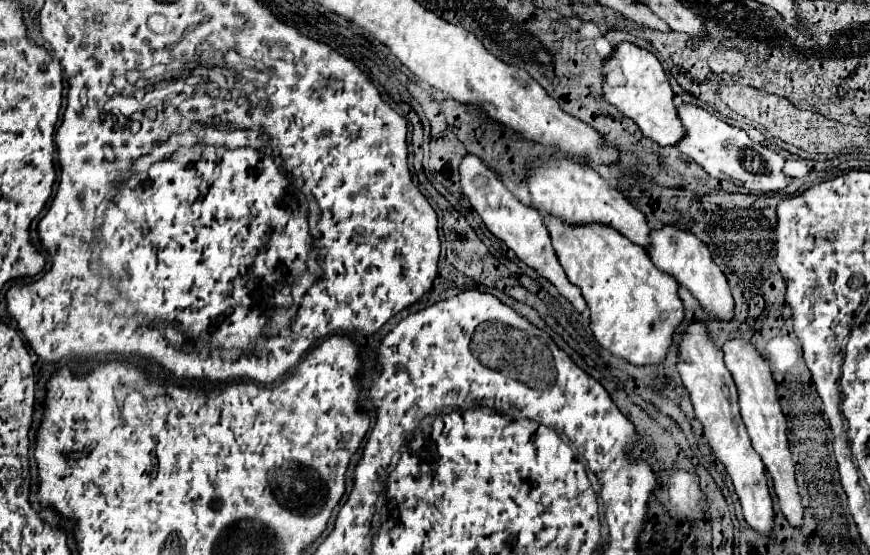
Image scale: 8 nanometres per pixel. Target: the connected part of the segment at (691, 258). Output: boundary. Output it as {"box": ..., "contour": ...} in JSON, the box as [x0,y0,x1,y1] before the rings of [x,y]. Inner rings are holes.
{"box":[646,225,732,321],"contour":[[[664,225],[660,229],[650,231],[650,243],[646,247],[648,257],[652,263],[664,271],[670,273],[680,285],[690,289],[690,293],[700,301],[700,305],[720,321],[730,321],[732,319],[732,293],[728,289],[728,281],[724,273],[718,269],[718,265],[712,261],[712,255],[708,247],[690,231],[678,229],[674,225]]]}

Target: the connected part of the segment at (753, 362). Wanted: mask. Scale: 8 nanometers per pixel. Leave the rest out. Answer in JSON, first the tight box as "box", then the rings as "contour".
{"box":[722,339,804,529],"contour":[[[746,339],[726,341],[722,345],[722,353],[724,353],[724,363],[726,363],[728,371],[732,373],[734,381],[736,381],[736,387],[738,387],[738,399],[740,399],[740,411],[742,411],[744,425],[750,433],[754,449],[760,453],[764,465],[766,465],[766,471],[770,473],[770,477],[774,481],[774,493],[778,495],[780,509],[782,509],[784,517],[788,519],[788,523],[794,529],[800,529],[804,525],[804,509],[802,509],[802,501],[800,501],[800,495],[798,495],[798,485],[796,485],[796,479],[794,479],[796,465],[792,461],[792,453],[790,453],[788,437],[786,437],[788,421],[786,421],[782,409],[780,409],[780,401],[778,401],[778,395],[776,395],[776,381],[770,373],[770,363]]]}

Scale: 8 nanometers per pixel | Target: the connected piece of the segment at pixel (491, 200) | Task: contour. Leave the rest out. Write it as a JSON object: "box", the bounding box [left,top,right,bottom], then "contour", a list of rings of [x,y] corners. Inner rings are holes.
{"box":[460,155,586,313],"contour":[[[466,155],[464,157],[464,161],[460,165],[460,181],[462,181],[464,195],[470,199],[472,209],[476,209],[476,213],[482,217],[488,231],[494,237],[498,237],[508,249],[512,249],[522,263],[526,263],[528,267],[538,271],[544,279],[548,279],[560,291],[560,295],[564,299],[568,299],[578,313],[582,313],[586,309],[586,301],[584,301],[582,293],[578,291],[578,287],[568,281],[562,265],[558,263],[556,253],[550,245],[550,235],[548,235],[548,229],[542,221],[542,215],[534,207],[522,205],[504,187],[504,183],[496,179],[496,173],[492,173],[476,155]]]}

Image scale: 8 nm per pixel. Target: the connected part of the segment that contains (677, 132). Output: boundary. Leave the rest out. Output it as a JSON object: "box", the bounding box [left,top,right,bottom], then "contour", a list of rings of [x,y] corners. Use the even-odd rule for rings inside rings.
{"box":[604,43,684,147],"contour":[[[622,43],[604,63],[604,77],[604,99],[620,113],[630,117],[640,127],[644,137],[662,147],[672,147],[676,141],[680,141],[680,137],[684,137],[684,127],[680,125],[678,109],[674,105],[674,91],[656,55],[632,43]]]}

